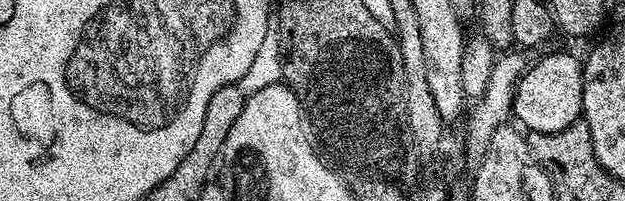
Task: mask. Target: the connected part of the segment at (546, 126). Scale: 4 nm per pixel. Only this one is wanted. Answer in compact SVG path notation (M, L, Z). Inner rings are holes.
M551 52L532 63L515 86L514 119L527 132L565 130L583 114L583 65L580 57L567 52Z

